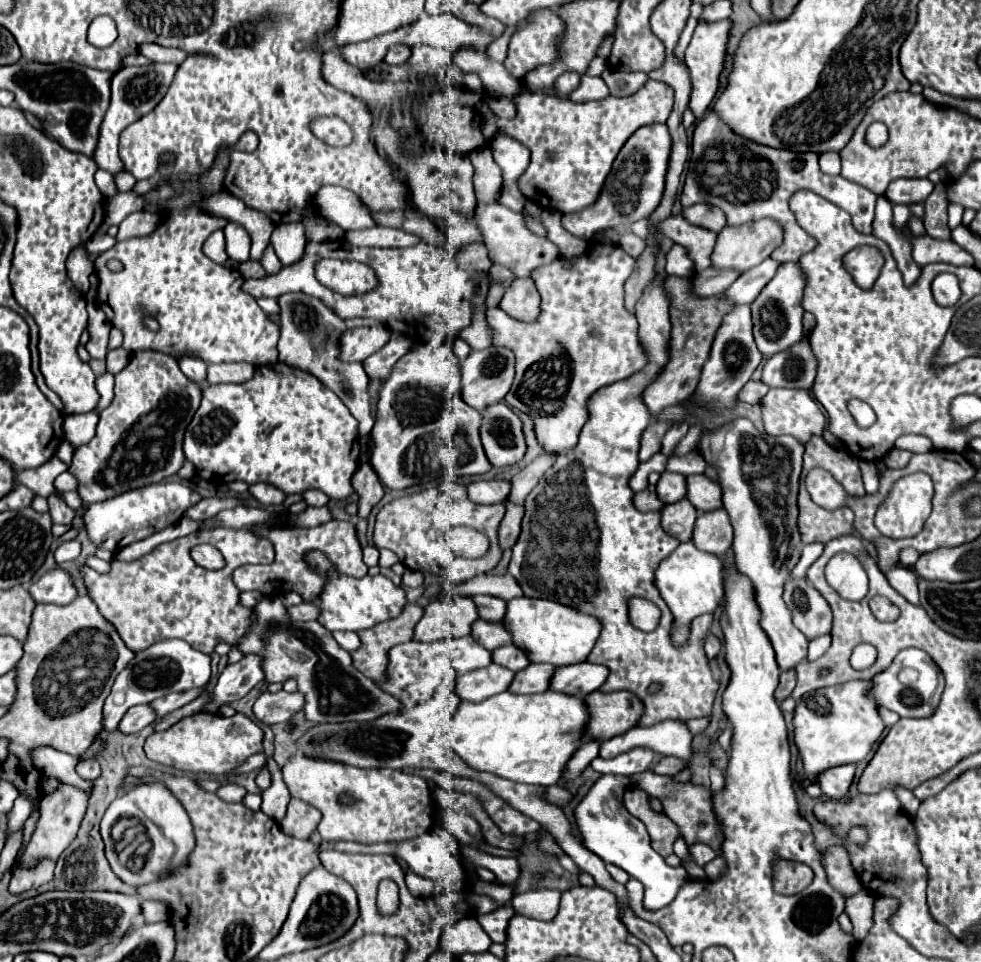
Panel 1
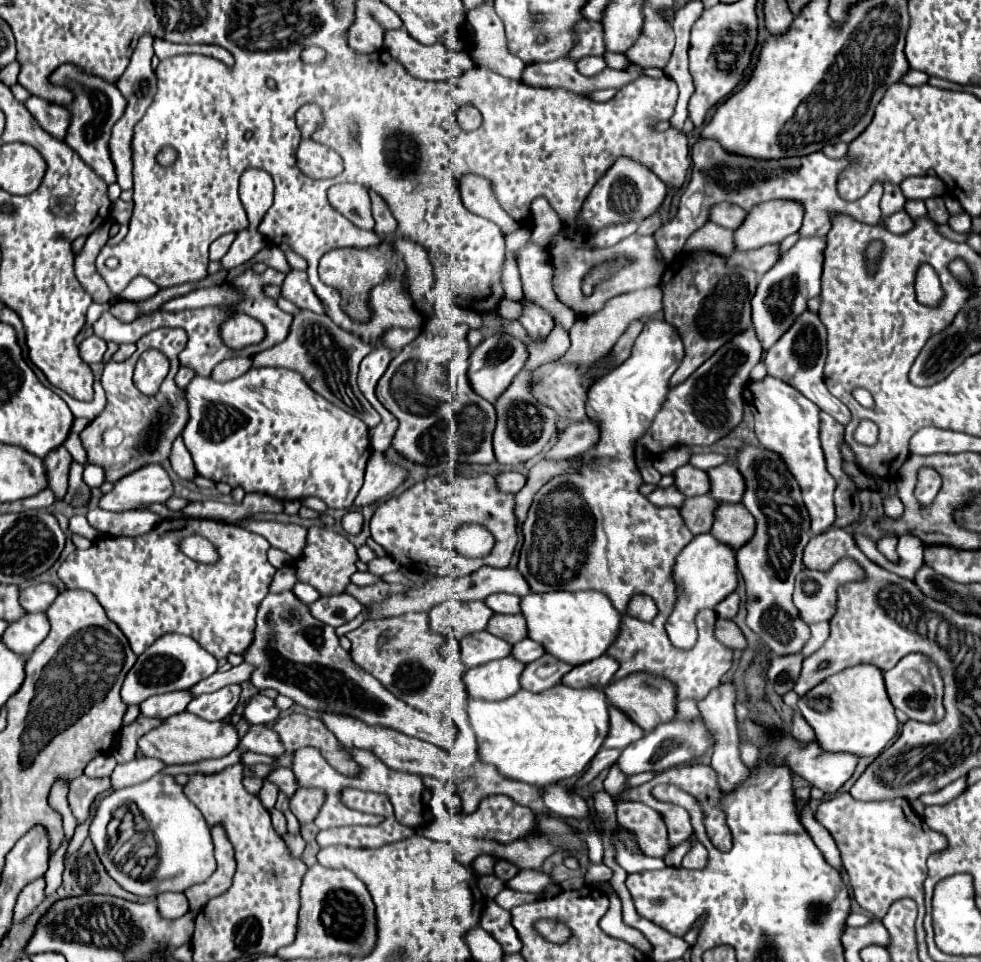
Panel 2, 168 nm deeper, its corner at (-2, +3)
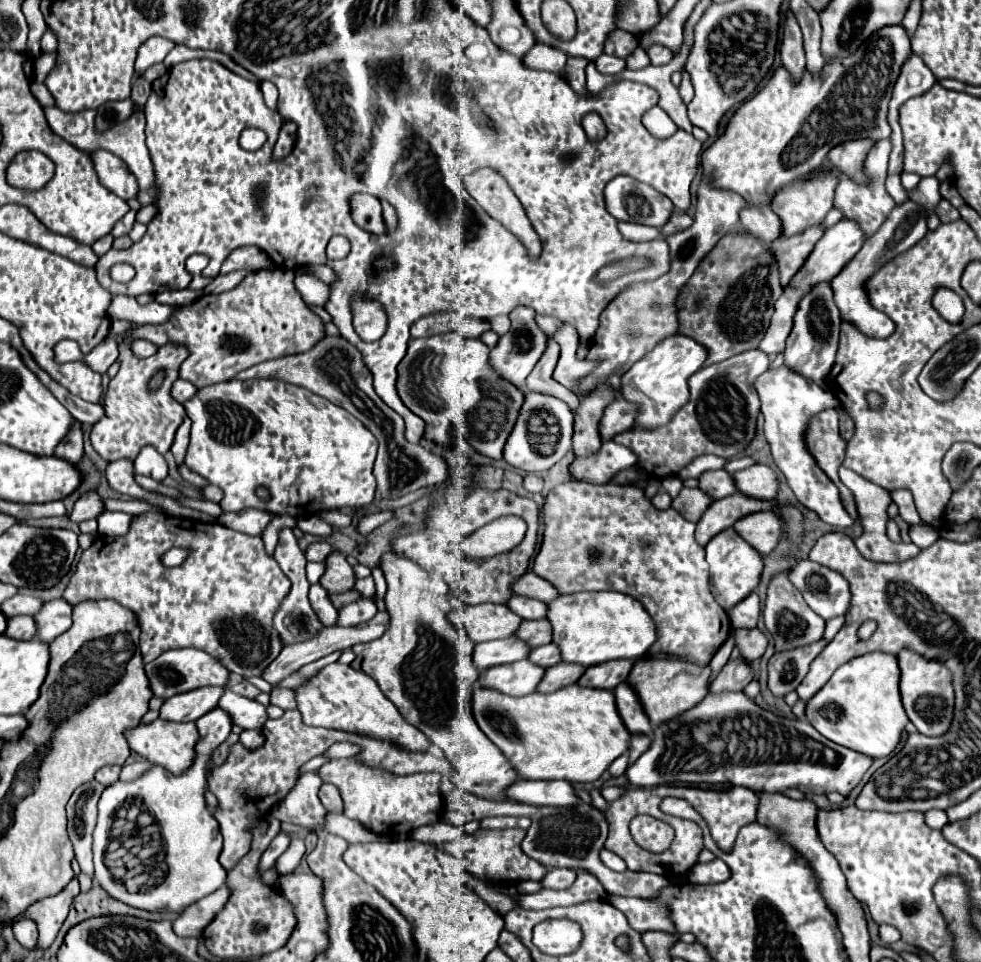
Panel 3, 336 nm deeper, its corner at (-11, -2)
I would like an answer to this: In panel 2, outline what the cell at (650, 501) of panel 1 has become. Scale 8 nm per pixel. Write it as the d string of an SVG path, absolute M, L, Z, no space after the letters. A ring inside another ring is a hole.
M670 486L670 488L656 488L648 496L648 500L656 506L676 506L676 508L680 508L686 498L682 498L682 492L678 492L676 486Z

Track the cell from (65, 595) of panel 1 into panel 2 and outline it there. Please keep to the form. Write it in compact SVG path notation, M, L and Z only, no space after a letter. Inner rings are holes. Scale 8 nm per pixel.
M36 584L30 588L20 590L20 604L26 612L42 612L46 610L52 600L58 596L56 586L52 584Z

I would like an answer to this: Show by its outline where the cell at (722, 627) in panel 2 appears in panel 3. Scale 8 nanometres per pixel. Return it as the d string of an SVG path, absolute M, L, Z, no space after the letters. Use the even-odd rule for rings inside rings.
M733 629L733 641L747 663L761 659L767 647L767 637L759 629Z

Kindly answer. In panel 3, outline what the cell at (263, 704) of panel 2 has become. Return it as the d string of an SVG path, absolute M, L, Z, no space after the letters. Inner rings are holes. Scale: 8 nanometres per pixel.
M227 685L223 687L221 707L231 713L233 725L239 725L243 729L261 729L265 725L267 717L267 705L233 693Z

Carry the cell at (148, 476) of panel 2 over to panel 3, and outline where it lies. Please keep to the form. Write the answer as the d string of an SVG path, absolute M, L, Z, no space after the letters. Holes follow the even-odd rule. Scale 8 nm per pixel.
M145 447L145 449L139 453L139 457L135 459L133 467L135 467L135 471L137 471L139 475L147 475L147 477L151 477L151 479L155 479L155 481L163 481L163 479L169 475L167 463L165 463L163 455L159 455L153 447Z

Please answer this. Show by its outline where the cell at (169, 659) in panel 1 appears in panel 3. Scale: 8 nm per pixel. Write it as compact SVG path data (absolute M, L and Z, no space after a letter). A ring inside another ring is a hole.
M193 647L169 649L169 651L161 653L157 659L153 659L151 663L147 663L145 671L147 671L147 679L149 679L149 689L153 691L155 697L161 697L161 699L169 699L173 695L179 695L179 693L185 693L191 689L199 689L199 687L225 685L229 679L229 671L221 665L219 659L211 657L205 651L193 649Z

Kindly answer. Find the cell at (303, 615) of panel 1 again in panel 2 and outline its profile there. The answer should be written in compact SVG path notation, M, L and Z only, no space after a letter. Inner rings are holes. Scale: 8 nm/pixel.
M342 592L342 594L334 594L334 596L322 596L320 600L316 600L310 606L310 612L314 614L314 618L318 618L324 624L330 624L334 628L354 620L360 612L362 612L362 604L352 598L350 594Z

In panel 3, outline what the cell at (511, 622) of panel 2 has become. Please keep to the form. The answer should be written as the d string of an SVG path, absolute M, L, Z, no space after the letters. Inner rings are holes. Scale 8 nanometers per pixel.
M547 619L541 621L523 621L515 631L515 637L525 641L529 647L539 647L551 641L551 625Z

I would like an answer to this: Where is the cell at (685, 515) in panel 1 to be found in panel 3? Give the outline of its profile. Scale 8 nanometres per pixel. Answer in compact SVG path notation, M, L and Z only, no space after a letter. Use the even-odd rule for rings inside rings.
M733 493L725 499L713 501L697 523L695 539L699 541L699 545L705 547L709 543L709 539L713 539L717 533L733 527L733 523L737 519L741 519L743 515L749 515L755 511L765 511L765 509L771 509L771 501L755 501L741 493Z

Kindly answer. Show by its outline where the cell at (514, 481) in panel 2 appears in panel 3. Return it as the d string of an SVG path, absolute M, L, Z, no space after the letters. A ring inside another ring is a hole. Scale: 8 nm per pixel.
M529 473L529 475L525 475L525 479L523 479L523 487L525 487L529 493L541 493L541 489L543 489L543 479L537 477L537 475L533 475L533 473Z

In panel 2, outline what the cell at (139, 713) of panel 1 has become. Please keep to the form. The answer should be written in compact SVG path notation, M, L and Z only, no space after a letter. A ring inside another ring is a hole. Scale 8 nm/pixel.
M188 690L168 692L162 696L152 696L150 700L144 700L140 704L140 712L142 716L148 716L148 718L168 718L184 712L190 700L192 700L192 694Z

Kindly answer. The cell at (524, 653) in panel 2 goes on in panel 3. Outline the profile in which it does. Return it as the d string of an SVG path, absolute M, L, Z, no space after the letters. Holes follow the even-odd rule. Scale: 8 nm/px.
M549 643L549 645L541 645L541 647L531 649L531 653L529 653L527 659L531 663L539 665L539 667L551 667L551 665L557 665L561 661L561 653L559 653L557 645Z

